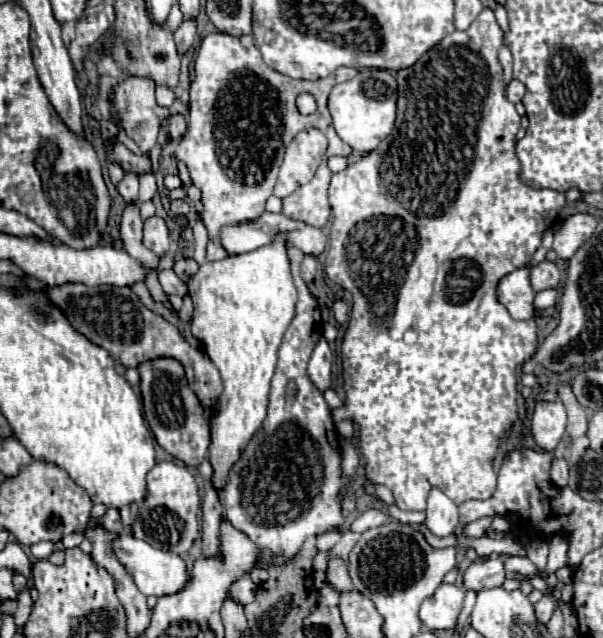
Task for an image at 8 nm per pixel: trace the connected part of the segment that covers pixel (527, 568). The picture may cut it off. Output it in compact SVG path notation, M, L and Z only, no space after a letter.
M509 557L505 562L505 569L507 572L519 572L528 580L536 577L546 579L547 577L545 571L539 571L527 557Z

